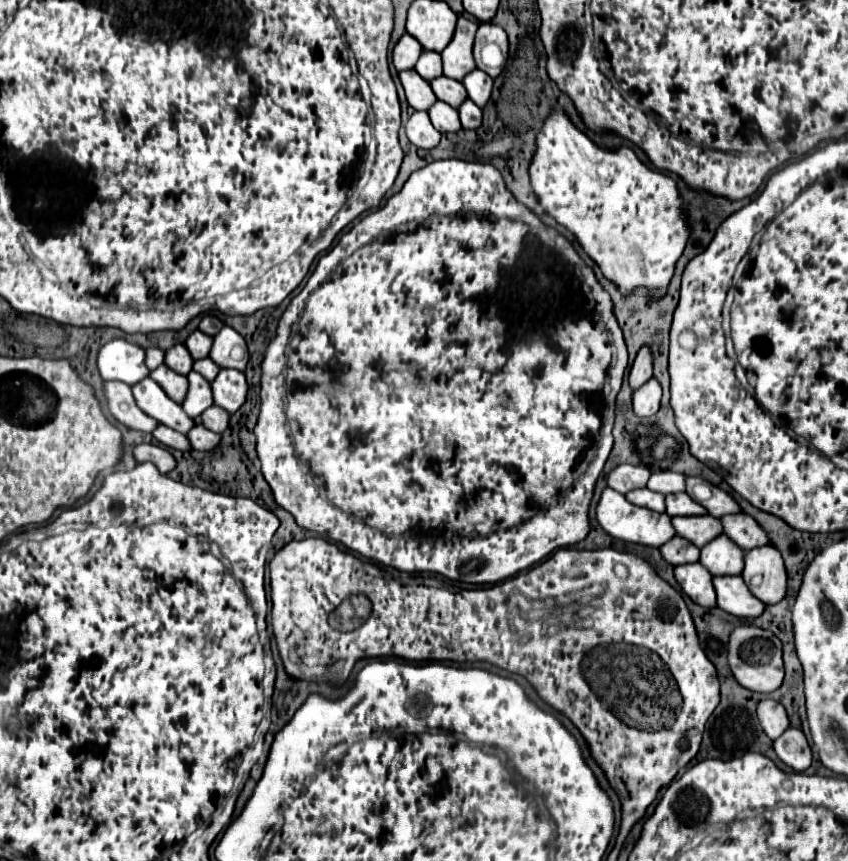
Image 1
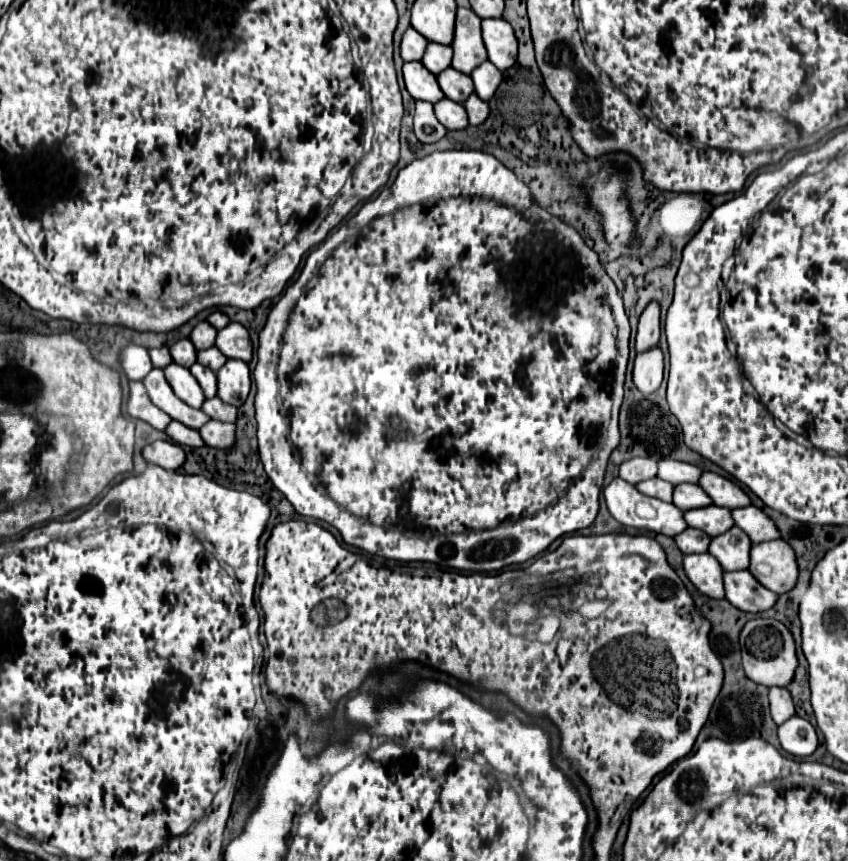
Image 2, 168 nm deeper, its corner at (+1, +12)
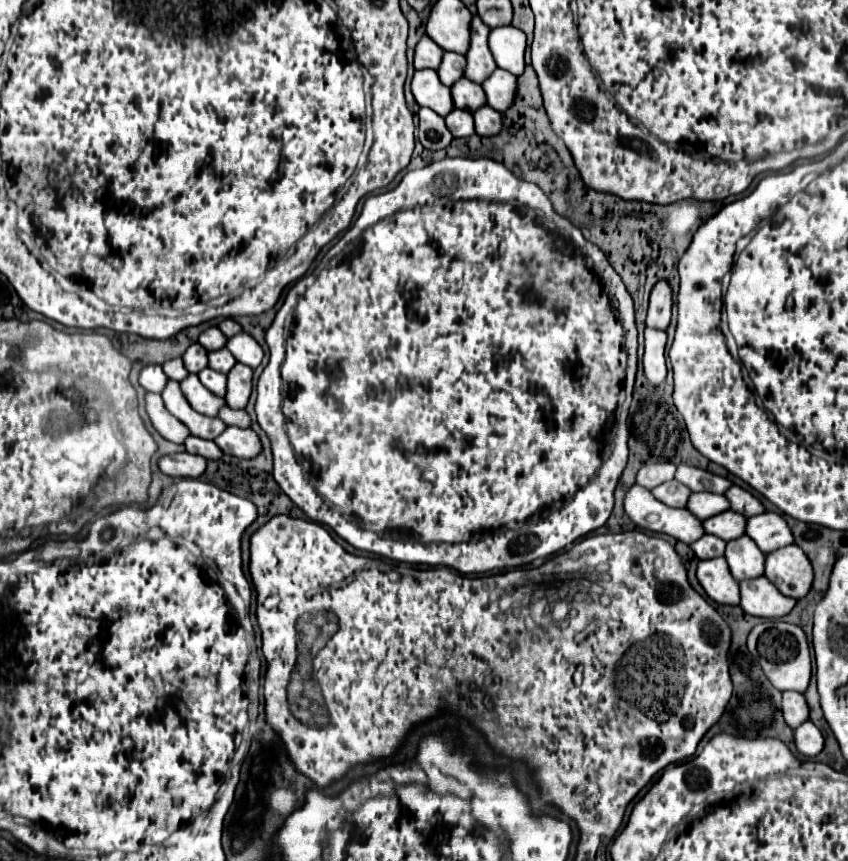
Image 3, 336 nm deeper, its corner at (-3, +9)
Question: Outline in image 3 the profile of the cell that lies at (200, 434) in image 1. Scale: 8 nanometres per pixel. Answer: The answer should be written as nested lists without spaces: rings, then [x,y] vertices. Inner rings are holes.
[[[228,426],[214,442],[224,454],[236,458],[254,458],[260,452],[260,440],[250,428]]]

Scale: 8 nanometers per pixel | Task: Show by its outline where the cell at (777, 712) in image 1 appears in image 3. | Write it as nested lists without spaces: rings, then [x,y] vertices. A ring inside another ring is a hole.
[[[784,692],[782,694],[782,714],[790,728],[800,726],[808,720],[808,704],[804,694],[800,692]]]

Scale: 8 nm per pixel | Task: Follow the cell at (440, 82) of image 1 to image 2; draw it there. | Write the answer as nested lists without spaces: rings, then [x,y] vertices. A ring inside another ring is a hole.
[[[452,67],[438,75],[438,83],[440,83],[444,95],[456,103],[464,103],[474,93],[472,79],[460,71],[454,71]]]

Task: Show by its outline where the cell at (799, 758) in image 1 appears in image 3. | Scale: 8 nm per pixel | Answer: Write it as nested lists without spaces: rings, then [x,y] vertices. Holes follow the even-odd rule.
[[[806,720],[802,726],[798,726],[794,730],[794,744],[796,744],[796,750],[804,756],[816,756],[822,752],[822,746],[824,746],[824,738],[820,734],[820,730],[810,722]]]

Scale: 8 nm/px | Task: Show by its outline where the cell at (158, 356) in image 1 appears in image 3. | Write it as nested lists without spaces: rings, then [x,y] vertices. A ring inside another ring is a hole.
[[[182,358],[168,360],[168,362],[162,364],[162,368],[164,368],[164,374],[166,374],[170,380],[176,380],[176,382],[180,382],[180,380],[184,378],[184,374],[188,374],[188,370],[186,370],[184,364],[182,364]]]

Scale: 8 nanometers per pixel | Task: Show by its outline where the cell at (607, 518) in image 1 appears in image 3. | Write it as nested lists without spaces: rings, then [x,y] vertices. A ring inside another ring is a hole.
[[[634,484],[624,496],[624,512],[642,529],[668,534],[684,544],[696,542],[702,534],[702,522],[686,508],[670,508],[658,502],[650,490]]]

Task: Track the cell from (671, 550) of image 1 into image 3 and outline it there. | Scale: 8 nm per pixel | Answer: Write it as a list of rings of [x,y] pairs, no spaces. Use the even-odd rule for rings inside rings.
[[[704,534],[700,540],[690,544],[690,548],[694,550],[694,554],[700,560],[722,556],[724,554],[724,546],[726,546],[726,542],[722,538],[716,538],[716,536],[710,536],[710,534]]]

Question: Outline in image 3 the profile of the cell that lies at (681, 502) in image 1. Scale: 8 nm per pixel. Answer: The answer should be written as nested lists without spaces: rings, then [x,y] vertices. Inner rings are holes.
[[[692,492],[688,498],[686,506],[696,518],[706,520],[714,514],[726,512],[730,508],[730,502],[722,494],[712,494],[712,492]]]

